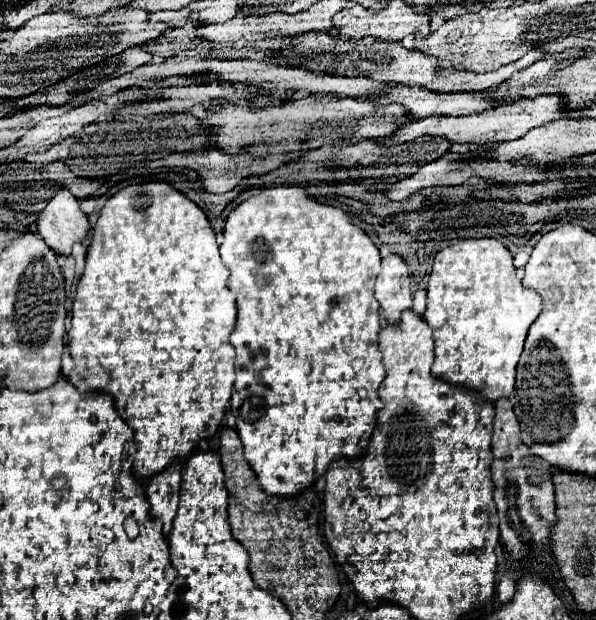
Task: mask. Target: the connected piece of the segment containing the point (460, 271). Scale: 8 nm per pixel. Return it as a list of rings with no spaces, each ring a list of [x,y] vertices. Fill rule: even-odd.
[[[470,238],[460,240],[450,248],[436,254],[430,282],[428,282],[428,306],[424,320],[434,330],[436,360],[432,364],[432,376],[454,386],[464,386],[478,392],[484,400],[510,398],[516,380],[516,366],[524,348],[524,340],[530,324],[538,318],[540,294],[522,286],[512,266],[510,250],[496,238]]]

